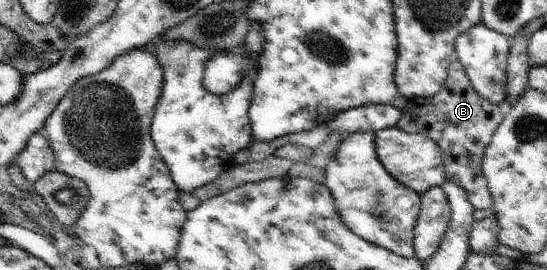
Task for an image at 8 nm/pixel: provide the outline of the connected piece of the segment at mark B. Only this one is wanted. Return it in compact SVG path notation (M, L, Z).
M456 59L449 64L448 76L441 92L432 97L415 97L408 101L396 127L406 133L423 132L435 140L444 162L445 180L457 182L461 188L465 188L469 204L473 208L490 212L493 208L493 196L489 192L487 178L481 172L481 158L493 133L511 107L508 103L494 105L481 98L473 90L463 65Z

